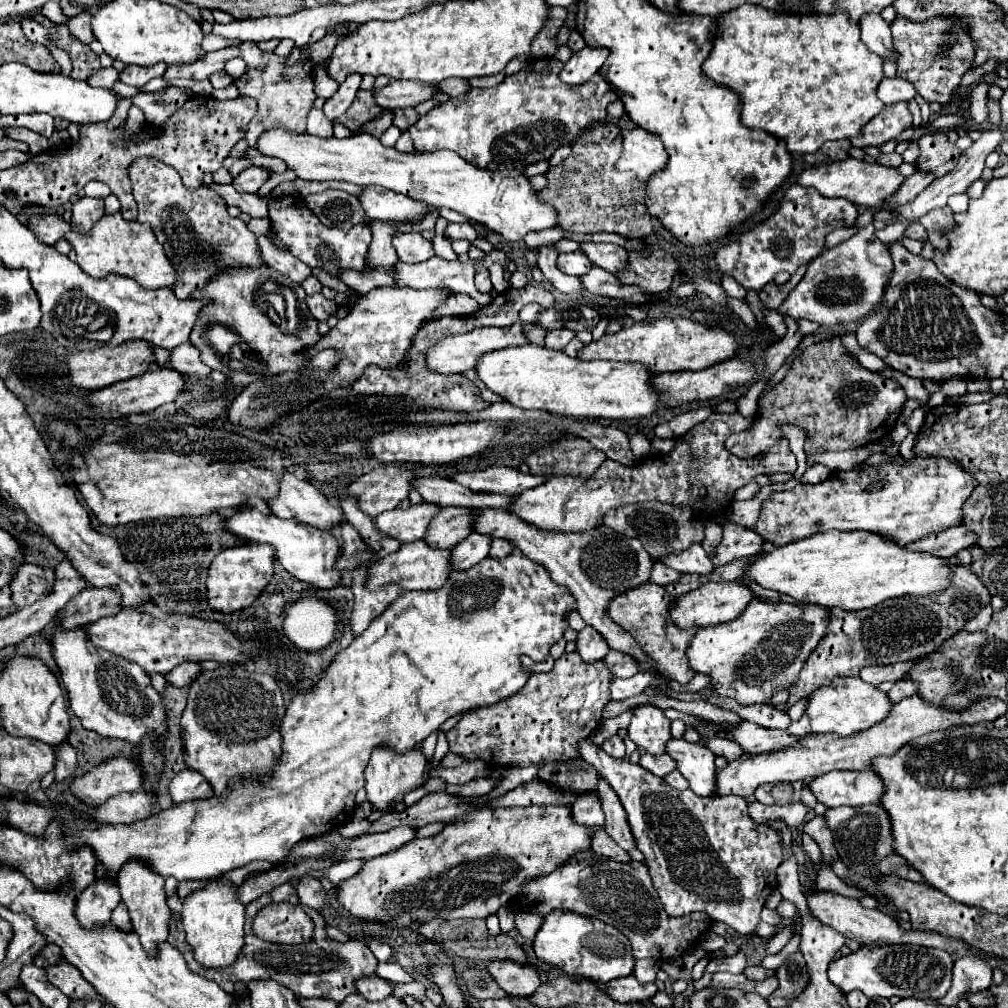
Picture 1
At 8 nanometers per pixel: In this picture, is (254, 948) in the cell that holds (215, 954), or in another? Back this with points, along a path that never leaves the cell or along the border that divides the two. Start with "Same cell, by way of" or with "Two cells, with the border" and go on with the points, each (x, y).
Two cells, with the border (182, 918), (182, 928), (185, 930), (187, 943), (191, 945), (196, 960), (205, 967), (223, 968), (232, 965), (243, 948), (246, 906)

